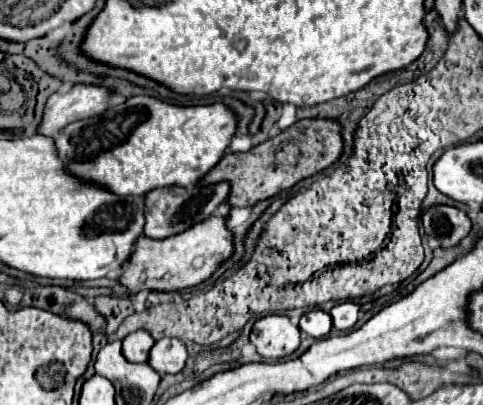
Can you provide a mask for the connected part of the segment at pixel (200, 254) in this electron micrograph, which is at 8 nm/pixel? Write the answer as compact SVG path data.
M228 214L212 216L180 234L162 240L140 236L136 242L136 250L132 252L130 266L122 272L120 282L128 286L130 294L136 294L148 288L164 292L182 290L208 280L220 268L220 264L234 254L234 232L228 230L226 222Z

